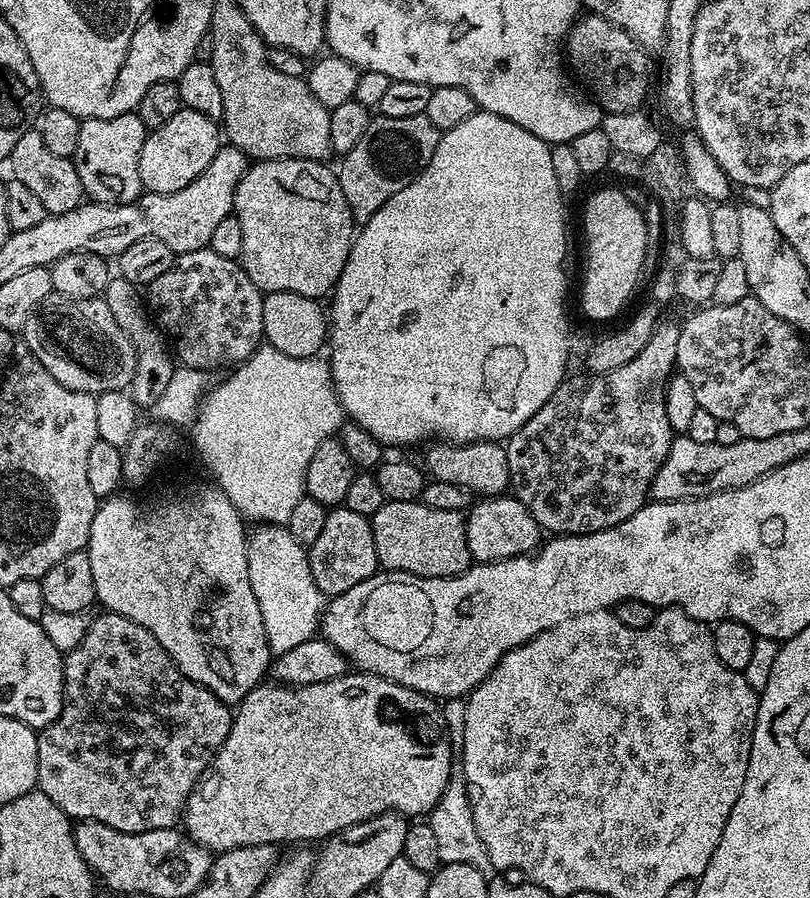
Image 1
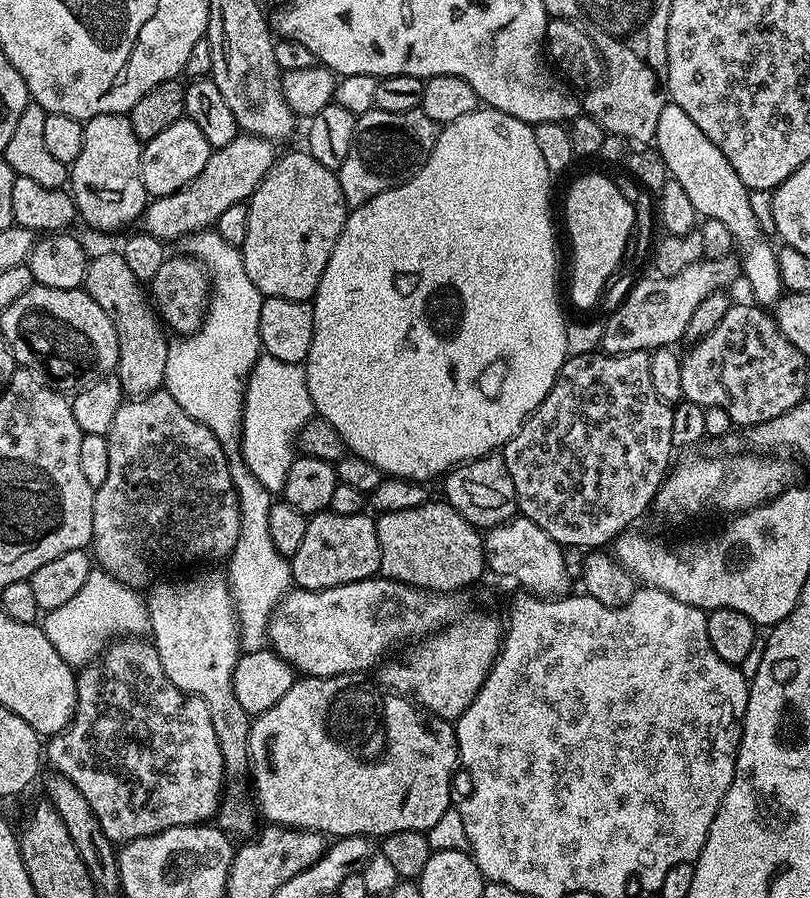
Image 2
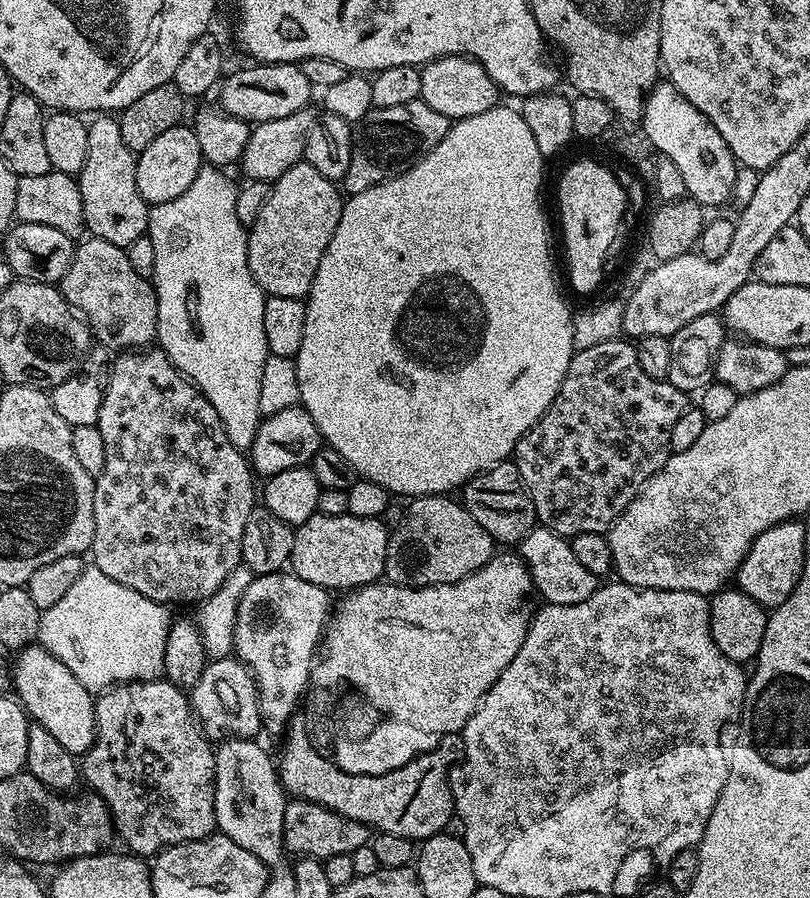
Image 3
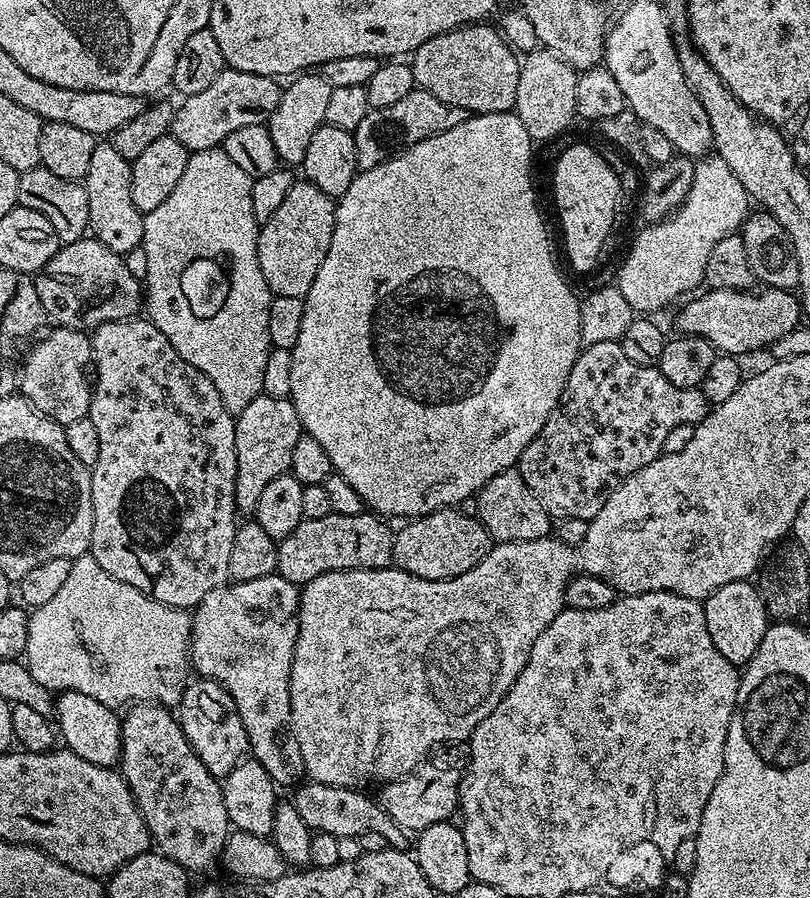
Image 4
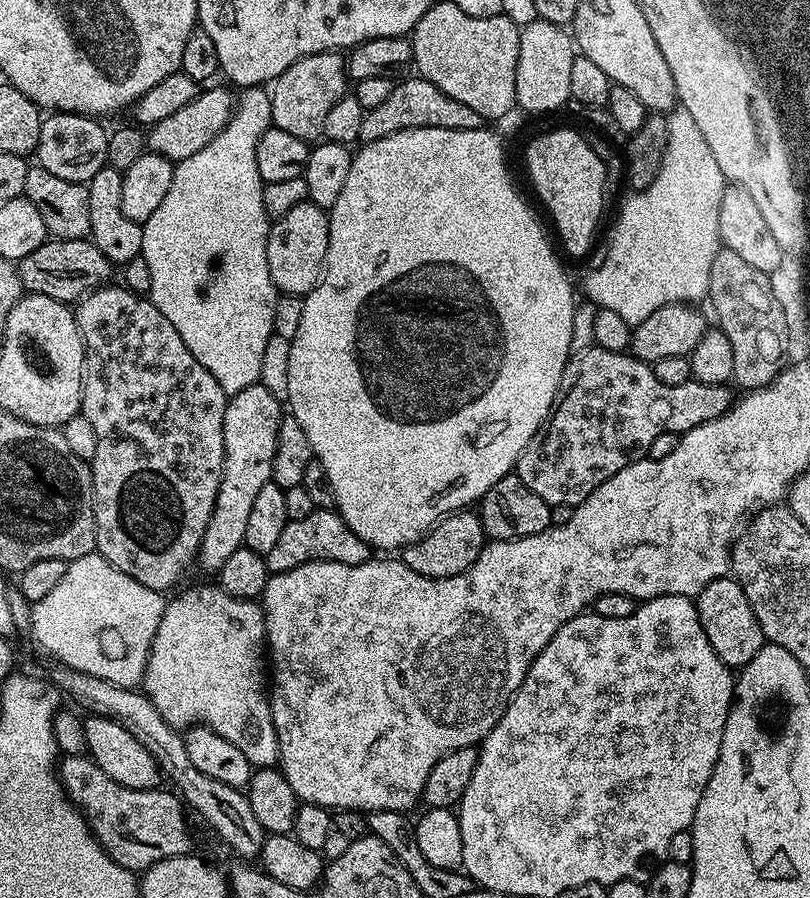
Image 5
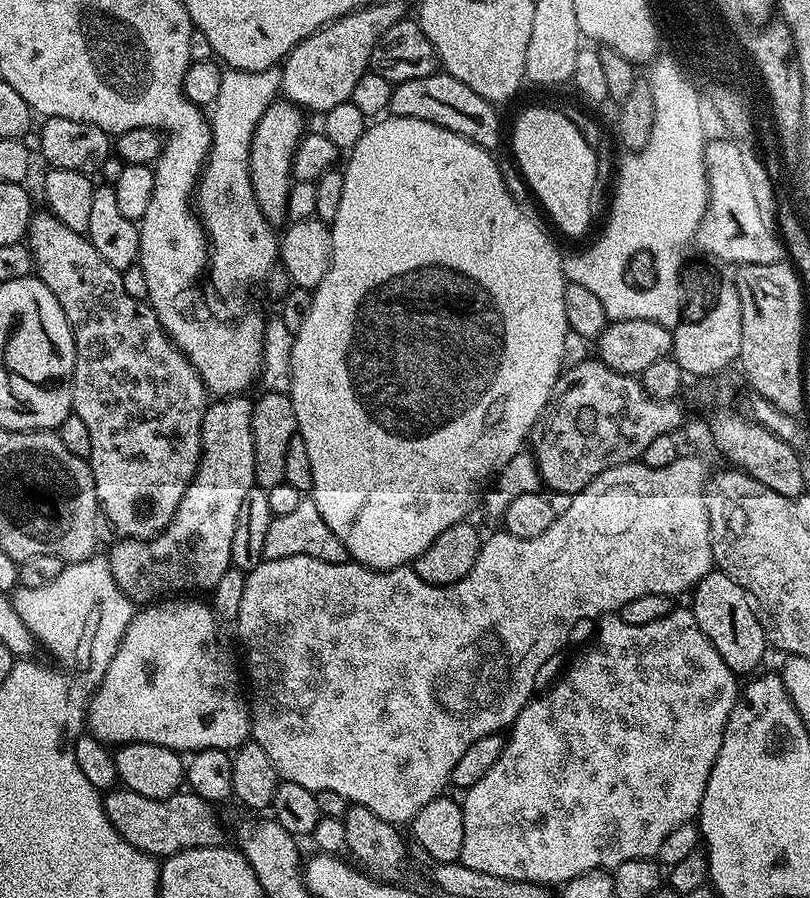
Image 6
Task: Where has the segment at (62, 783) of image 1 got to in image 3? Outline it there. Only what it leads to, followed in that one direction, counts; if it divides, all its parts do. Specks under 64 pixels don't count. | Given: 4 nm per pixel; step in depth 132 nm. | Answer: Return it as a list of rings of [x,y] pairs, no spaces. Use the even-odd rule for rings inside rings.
[[[141,678],[113,684],[105,688],[95,697],[96,702],[96,737],[82,757],[82,780],[88,783],[87,787],[106,802],[109,814],[112,815],[112,826],[117,837],[124,839],[123,847],[129,853],[141,858],[155,857],[162,848],[169,848],[187,840],[201,840],[213,835],[217,831],[216,815],[214,814],[214,786],[216,785],[216,754],[213,741],[204,734],[200,721],[192,711],[192,702],[189,693],[178,684],[173,684],[167,678],[148,680]]]

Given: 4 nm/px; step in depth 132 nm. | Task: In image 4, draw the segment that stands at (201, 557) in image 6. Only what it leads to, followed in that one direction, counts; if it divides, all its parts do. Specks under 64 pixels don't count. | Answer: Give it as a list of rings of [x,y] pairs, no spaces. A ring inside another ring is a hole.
[[[261,395],[236,416],[236,510],[237,513],[255,513],[262,489],[271,480],[285,475],[292,467],[294,446],[302,435],[298,410],[294,410],[291,399],[283,400]]]

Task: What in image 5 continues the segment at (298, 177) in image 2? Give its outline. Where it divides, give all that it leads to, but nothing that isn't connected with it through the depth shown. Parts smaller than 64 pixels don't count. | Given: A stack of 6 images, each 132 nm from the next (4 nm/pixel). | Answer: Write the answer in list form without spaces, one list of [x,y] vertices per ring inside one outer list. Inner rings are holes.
[[[306,199],[294,206],[294,210],[282,214],[282,218],[269,227],[266,262],[270,266],[270,278],[277,293],[305,297],[320,281],[330,238],[328,218],[329,213],[325,209]]]

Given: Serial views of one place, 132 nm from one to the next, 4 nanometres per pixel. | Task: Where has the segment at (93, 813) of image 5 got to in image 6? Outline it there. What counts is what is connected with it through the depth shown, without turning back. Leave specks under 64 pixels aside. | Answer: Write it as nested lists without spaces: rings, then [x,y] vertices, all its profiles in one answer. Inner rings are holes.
[[[127,790],[116,791],[109,791],[103,797],[106,818],[110,818],[114,830],[118,830],[130,846],[142,850],[147,856],[167,858],[182,850],[215,848],[225,843],[224,828],[212,809],[215,807],[191,790],[181,790],[161,800]]]

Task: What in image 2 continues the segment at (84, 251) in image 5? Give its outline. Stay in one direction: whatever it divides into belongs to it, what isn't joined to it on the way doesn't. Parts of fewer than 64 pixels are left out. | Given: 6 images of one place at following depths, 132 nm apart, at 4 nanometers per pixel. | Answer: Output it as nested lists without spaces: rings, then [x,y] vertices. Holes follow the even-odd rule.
[[[119,251],[104,252],[101,256],[93,255],[88,265],[88,273],[84,275],[82,287],[90,294],[90,298],[94,298],[94,302],[98,302],[98,306],[102,306],[102,310],[106,310],[110,322],[114,322],[114,330],[118,334],[120,343],[118,379],[121,389],[132,398],[148,396],[152,392],[161,391],[166,378],[166,354],[170,340],[169,337],[164,337],[165,325],[162,323],[145,285],[138,278],[134,278],[130,266],[126,266],[126,258]]]

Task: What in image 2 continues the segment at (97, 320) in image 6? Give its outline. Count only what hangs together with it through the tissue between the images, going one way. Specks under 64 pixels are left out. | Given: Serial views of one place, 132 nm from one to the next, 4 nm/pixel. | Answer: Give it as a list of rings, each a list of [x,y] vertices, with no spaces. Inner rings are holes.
[[[161,390],[152,392],[148,396],[125,399],[120,405],[118,414],[114,414],[112,429],[108,432],[107,438],[110,450],[110,470],[106,470],[106,482],[102,482],[102,486],[96,489],[94,530],[90,545],[95,563],[103,571],[109,572],[118,582],[140,590],[143,589],[144,583],[145,585],[149,583],[148,575],[152,572],[152,564],[192,564],[195,560],[208,560],[211,556],[231,557],[240,537],[240,499],[230,476],[230,466],[224,448],[218,442],[216,435],[202,421],[190,418],[190,414],[186,414],[186,410],[182,410],[182,406],[174,402],[174,398],[167,390]]]

